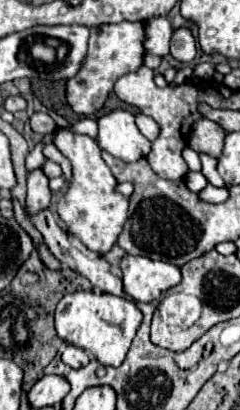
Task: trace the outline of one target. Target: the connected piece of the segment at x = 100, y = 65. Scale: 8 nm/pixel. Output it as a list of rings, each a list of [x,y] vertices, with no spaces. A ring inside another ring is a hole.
[[[122,21],[116,25],[100,25],[90,29],[90,43],[88,43],[88,55],[78,71],[76,77],[68,79],[66,83],[66,101],[76,113],[96,113],[102,109],[104,101],[108,99],[108,93],[114,89],[114,83],[118,77],[132,73],[134,69],[140,69],[144,65],[144,41],[146,31],[144,23],[136,21]]]

